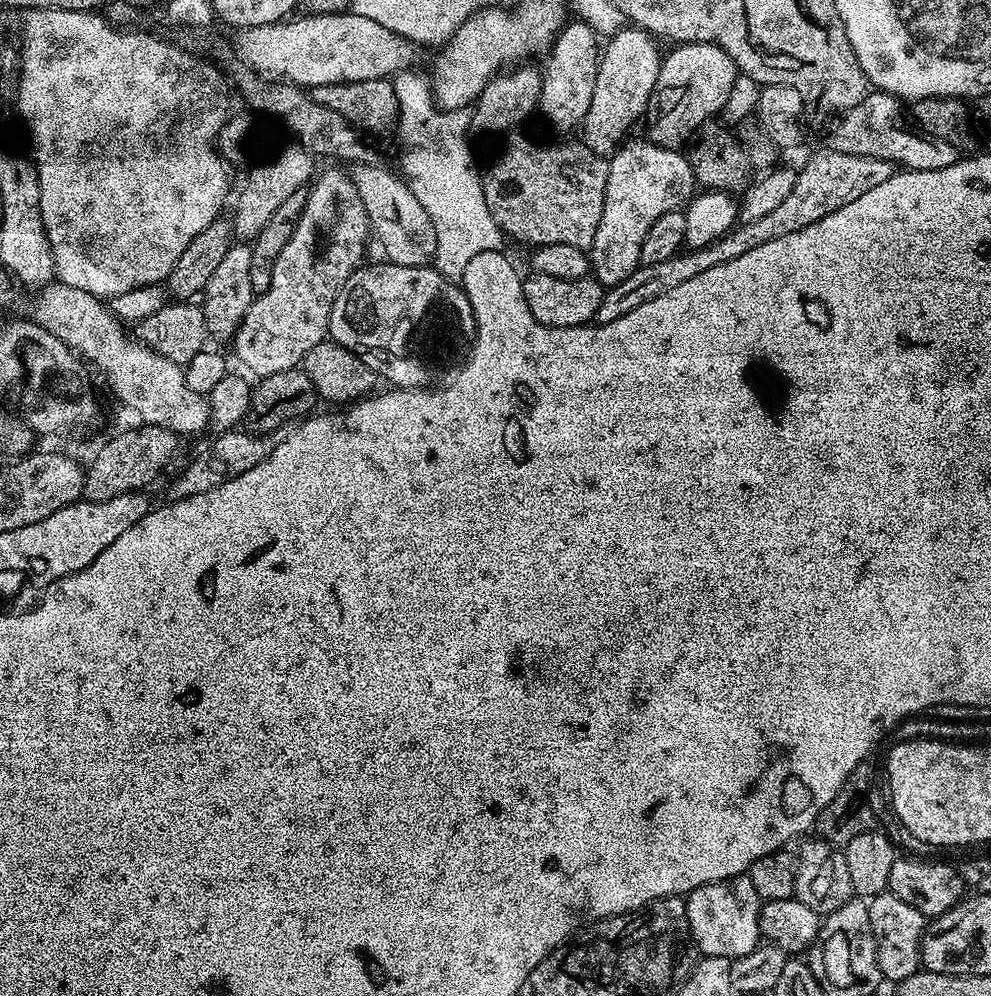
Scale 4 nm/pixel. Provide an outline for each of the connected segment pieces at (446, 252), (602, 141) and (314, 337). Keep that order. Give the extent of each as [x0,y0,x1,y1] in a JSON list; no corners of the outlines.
[[392,70,506,282],[582,26,662,158],[234,168,370,378]]

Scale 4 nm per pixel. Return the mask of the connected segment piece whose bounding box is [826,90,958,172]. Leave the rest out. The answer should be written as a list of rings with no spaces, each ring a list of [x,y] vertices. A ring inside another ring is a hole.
[[[869,91],[868,95],[862,98],[862,102],[858,102],[858,106],[846,110],[831,125],[833,128],[828,132],[827,147],[842,154],[882,158],[893,166],[913,172],[946,170],[946,166],[954,166],[958,158],[957,145],[922,131],[909,119],[905,109],[903,112],[900,107],[902,107],[901,101],[890,93]]]

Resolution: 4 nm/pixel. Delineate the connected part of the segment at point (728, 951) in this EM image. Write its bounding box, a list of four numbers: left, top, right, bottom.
[684,874,762,961]

